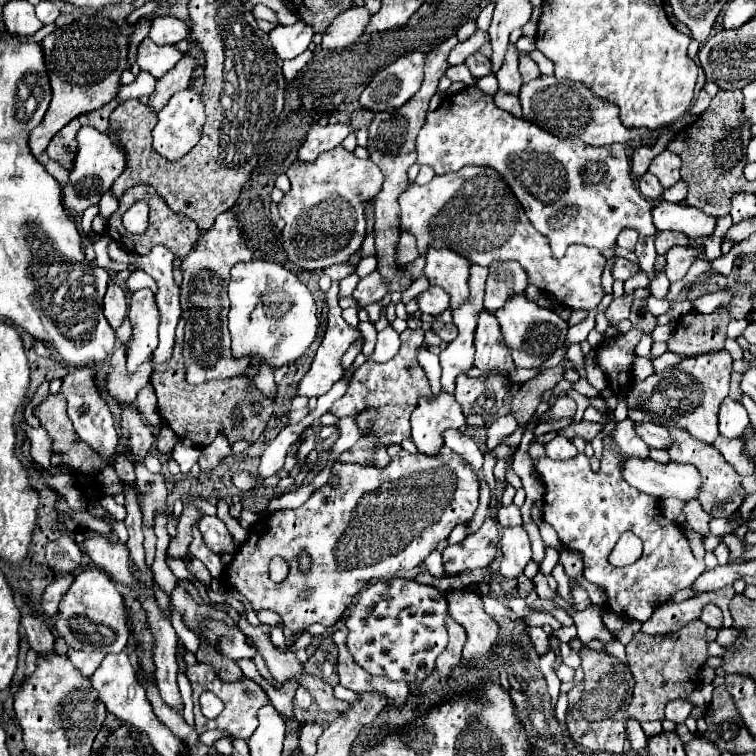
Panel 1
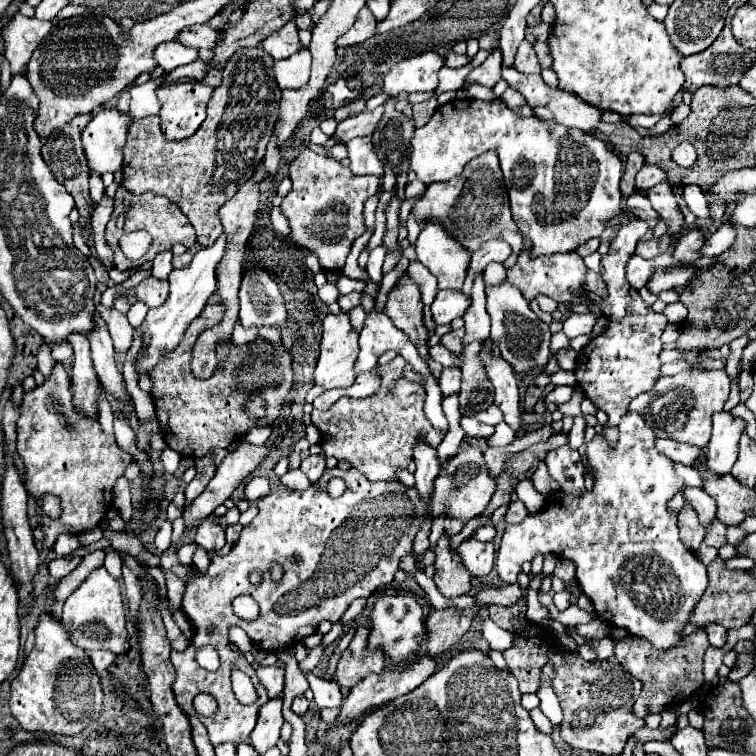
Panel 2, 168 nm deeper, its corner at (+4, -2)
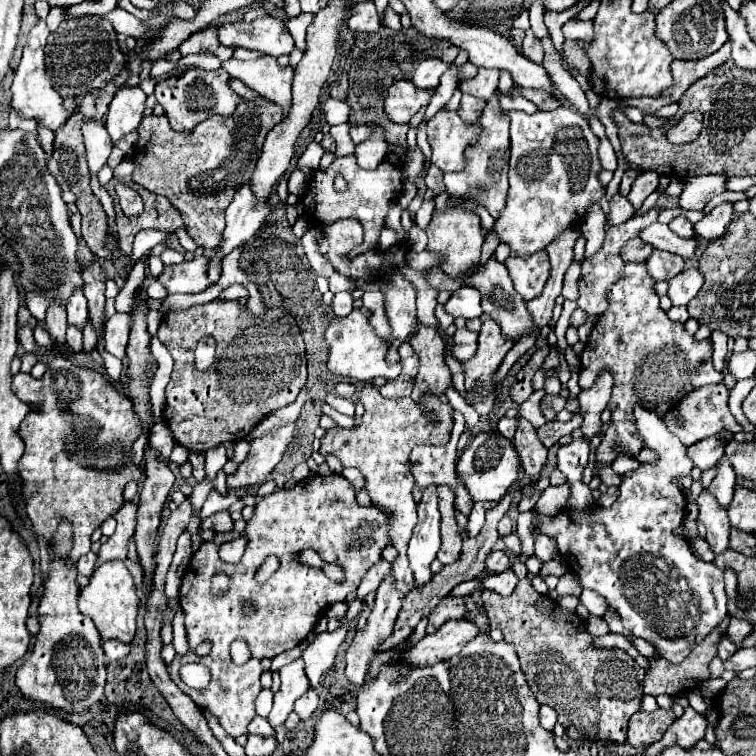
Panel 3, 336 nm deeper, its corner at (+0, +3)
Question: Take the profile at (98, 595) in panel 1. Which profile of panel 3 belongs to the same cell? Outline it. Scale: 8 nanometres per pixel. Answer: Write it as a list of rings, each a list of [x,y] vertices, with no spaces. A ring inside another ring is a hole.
[[[123,561],[103,563],[89,579],[89,585],[79,593],[79,611],[93,619],[97,631],[101,633],[101,639],[117,639],[123,643],[131,643],[135,635],[137,603],[139,599],[135,593],[135,583]]]

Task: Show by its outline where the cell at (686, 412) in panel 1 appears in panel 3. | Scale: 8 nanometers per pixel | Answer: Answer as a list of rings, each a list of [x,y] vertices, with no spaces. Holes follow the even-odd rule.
[[[717,383],[717,385],[705,385],[699,387],[691,393],[687,393],[675,407],[673,411],[665,413],[663,421],[667,425],[667,429],[677,435],[681,439],[683,445],[693,445],[705,437],[717,435],[721,429],[729,429],[731,433],[741,431],[741,425],[735,421],[735,417],[731,415],[729,407],[727,407],[727,399],[729,399],[729,389],[725,383]]]

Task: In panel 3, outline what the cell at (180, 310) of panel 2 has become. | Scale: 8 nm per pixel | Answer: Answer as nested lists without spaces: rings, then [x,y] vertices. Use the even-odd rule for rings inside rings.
[[[245,183],[241,189],[237,189],[235,199],[225,211],[225,231],[221,245],[213,251],[215,255],[209,257],[209,281],[217,283],[221,277],[221,261],[237,247],[247,243],[261,223],[265,221],[269,213],[269,201],[259,201],[253,191],[249,189],[249,183]]]

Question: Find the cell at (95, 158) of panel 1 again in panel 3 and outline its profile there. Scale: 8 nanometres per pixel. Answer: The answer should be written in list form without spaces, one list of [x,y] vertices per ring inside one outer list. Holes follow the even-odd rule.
[[[121,87],[117,89],[113,101],[109,103],[109,111],[105,115],[105,127],[113,141],[133,133],[145,111],[145,93],[139,87]]]

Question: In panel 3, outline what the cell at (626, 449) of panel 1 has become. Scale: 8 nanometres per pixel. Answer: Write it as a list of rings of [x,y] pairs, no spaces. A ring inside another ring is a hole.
[[[635,405],[635,427],[637,435],[641,437],[641,443],[645,449],[651,449],[657,453],[655,463],[639,463],[637,469],[627,471],[621,475],[619,483],[619,497],[611,507],[603,509],[563,509],[561,513],[547,517],[537,513],[519,513],[517,519],[517,535],[521,541],[521,555],[529,557],[535,551],[535,531],[549,535],[557,541],[559,553],[567,567],[579,577],[579,583],[585,589],[593,589],[599,595],[603,595],[609,603],[609,609],[617,611],[623,627],[631,631],[635,637],[645,639],[655,647],[659,655],[663,655],[671,663],[681,663],[693,645],[701,641],[707,633],[711,633],[717,623],[727,613],[727,595],[725,595],[725,583],[723,583],[723,571],[715,567],[713,563],[701,561],[693,555],[691,545],[685,537],[677,537],[673,531],[681,527],[685,517],[685,493],[675,483],[675,479],[687,477],[693,469],[691,459],[685,455],[685,445],[669,433],[663,419],[657,417],[655,411],[645,409],[641,405]]]

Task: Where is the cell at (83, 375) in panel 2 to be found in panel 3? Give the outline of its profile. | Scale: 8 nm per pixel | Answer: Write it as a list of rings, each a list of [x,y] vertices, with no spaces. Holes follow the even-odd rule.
[[[75,291],[67,303],[67,323],[83,331],[87,321],[89,321],[89,313],[87,313],[87,305],[85,305],[85,295],[83,295],[83,291]]]

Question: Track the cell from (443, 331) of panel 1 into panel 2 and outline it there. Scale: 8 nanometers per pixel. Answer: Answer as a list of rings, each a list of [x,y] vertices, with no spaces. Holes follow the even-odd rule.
[[[451,330],[449,334],[445,334],[443,338],[441,338],[441,344],[445,346],[445,348],[449,348],[451,352],[455,352],[455,354],[461,354],[463,352],[463,330]]]

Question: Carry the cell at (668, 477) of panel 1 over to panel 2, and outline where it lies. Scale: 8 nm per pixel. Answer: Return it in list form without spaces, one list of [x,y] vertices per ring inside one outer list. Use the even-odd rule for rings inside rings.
[[[685,486],[683,490],[685,490],[685,500],[695,508],[701,526],[709,528],[711,522],[713,522],[713,518],[715,518],[715,514],[717,514],[715,500],[705,490],[701,490],[701,488],[689,488],[689,486]]]

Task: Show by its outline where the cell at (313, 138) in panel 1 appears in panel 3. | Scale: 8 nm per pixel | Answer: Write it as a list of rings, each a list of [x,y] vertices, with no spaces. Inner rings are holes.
[[[395,81],[385,97],[385,117],[391,123],[409,123],[409,119],[419,111],[419,107],[431,101],[433,89],[419,89],[411,81]]]

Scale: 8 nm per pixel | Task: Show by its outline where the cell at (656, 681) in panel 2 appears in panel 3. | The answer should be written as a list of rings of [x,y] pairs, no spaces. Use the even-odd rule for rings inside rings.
[[[713,629],[701,643],[693,647],[689,657],[685,657],[685,661],[681,663],[669,663],[661,655],[647,657],[649,669],[643,683],[645,695],[657,697],[657,695],[667,693],[675,697],[707,681],[709,679],[707,667],[709,667],[709,661],[717,655],[719,637],[721,637],[721,631]]]

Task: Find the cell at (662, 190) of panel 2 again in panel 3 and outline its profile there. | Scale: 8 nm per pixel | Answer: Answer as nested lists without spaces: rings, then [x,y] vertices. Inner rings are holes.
[[[683,215],[675,217],[675,219],[669,223],[669,229],[671,229],[673,233],[677,233],[679,237],[693,237],[693,235],[695,235],[693,223],[691,223],[687,217],[683,217]]]

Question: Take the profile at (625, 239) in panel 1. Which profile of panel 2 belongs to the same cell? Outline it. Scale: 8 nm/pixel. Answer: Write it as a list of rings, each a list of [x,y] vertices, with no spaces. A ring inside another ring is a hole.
[[[639,218],[623,224],[623,228],[609,246],[609,252],[601,256],[601,268],[603,268],[601,280],[607,286],[607,298],[601,300],[601,312],[609,320],[613,318],[621,320],[625,316],[625,308],[629,304],[630,286],[625,278],[625,266],[633,256],[637,242],[647,232],[647,228],[649,228],[647,222]]]

